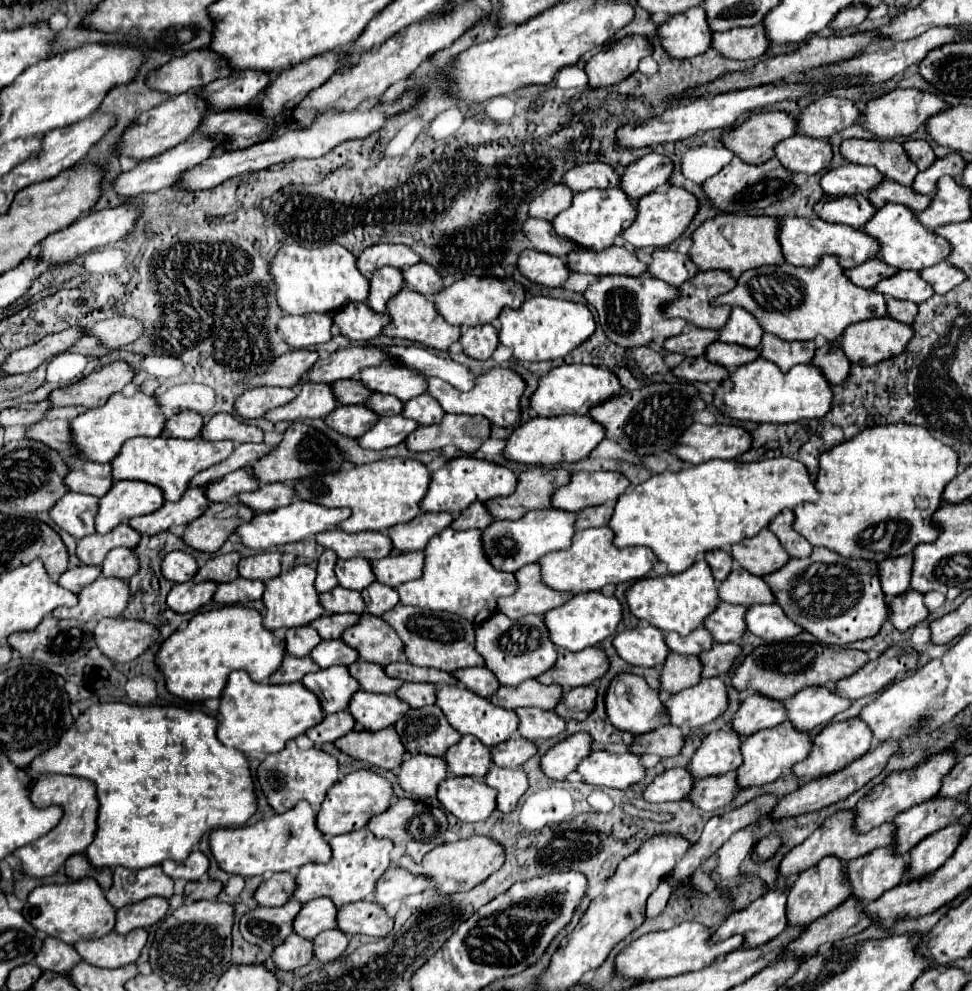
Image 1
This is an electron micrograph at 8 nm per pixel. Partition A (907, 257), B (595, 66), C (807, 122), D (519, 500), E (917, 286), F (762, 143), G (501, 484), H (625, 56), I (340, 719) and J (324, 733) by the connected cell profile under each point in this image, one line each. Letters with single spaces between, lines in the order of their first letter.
A
B H
C
D
E
F
G
I J

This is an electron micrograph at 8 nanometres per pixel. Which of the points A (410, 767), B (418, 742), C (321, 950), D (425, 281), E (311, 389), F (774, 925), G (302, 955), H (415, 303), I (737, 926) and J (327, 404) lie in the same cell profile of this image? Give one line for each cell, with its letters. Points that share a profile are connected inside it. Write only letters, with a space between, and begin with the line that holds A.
A
B
C
D
E J
F I
G
H

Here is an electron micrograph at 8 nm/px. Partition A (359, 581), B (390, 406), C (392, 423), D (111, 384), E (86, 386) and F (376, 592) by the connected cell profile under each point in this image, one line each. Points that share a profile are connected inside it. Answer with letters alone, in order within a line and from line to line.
A
B
C
D E
F

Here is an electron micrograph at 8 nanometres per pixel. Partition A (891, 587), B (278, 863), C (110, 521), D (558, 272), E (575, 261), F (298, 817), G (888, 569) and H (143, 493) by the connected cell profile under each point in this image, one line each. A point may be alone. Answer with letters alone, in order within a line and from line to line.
A G
B F
C H
D
E

